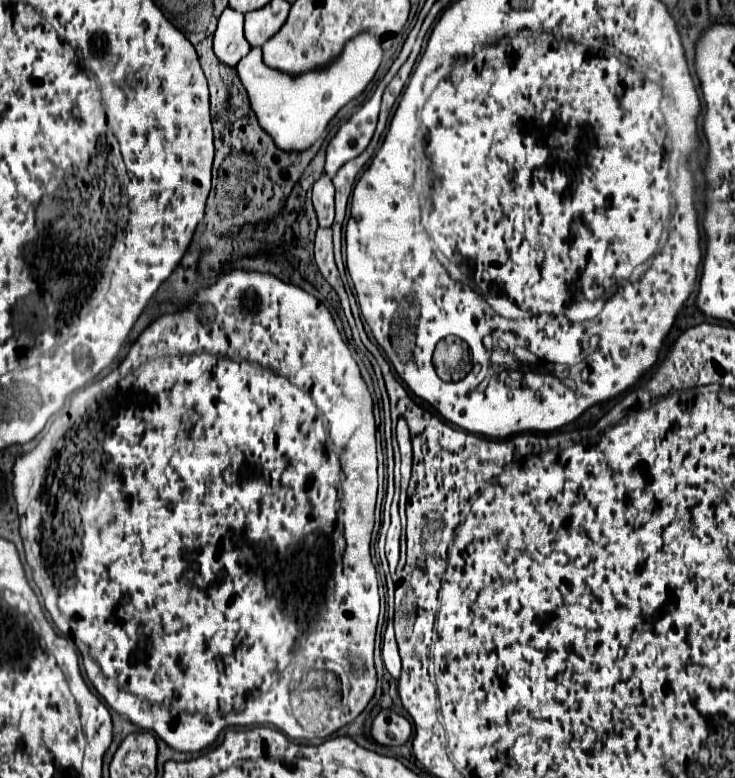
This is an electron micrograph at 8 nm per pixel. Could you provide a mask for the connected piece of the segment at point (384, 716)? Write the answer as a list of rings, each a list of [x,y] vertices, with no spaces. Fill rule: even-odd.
[[[381,710],[371,724],[371,738],[383,746],[401,746],[411,736],[407,718],[393,710]]]

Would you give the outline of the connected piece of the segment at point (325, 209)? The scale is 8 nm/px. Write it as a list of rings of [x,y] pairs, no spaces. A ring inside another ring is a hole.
[[[323,174],[313,186],[313,206],[315,206],[321,228],[329,228],[333,224],[333,214],[335,214],[333,194],[335,194],[333,182]]]

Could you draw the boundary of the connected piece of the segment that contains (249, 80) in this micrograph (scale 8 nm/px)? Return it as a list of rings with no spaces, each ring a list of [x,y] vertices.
[[[363,32],[363,36],[345,44],[343,52],[335,58],[335,64],[303,76],[283,76],[283,72],[267,68],[261,62],[261,48],[251,48],[251,52],[239,60],[235,70],[247,90],[249,106],[255,112],[259,126],[273,138],[275,146],[283,152],[303,152],[315,144],[331,118],[347,102],[363,94],[381,64],[381,56],[383,50],[379,40]]]

